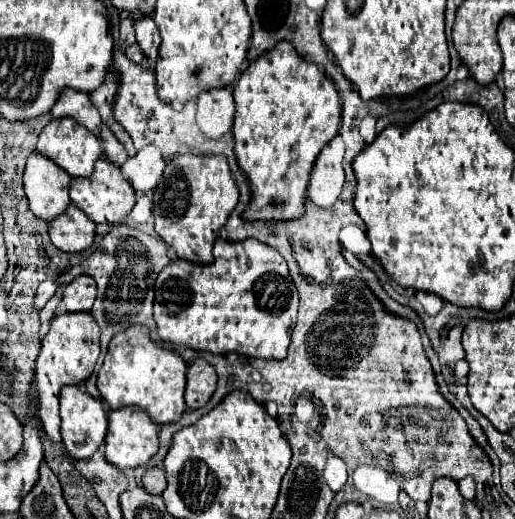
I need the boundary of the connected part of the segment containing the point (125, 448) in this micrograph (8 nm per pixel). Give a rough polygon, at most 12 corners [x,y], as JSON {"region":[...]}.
{"region":[[138,406],[110,412],[104,454],[120,470],[158,452],[158,426]]}

